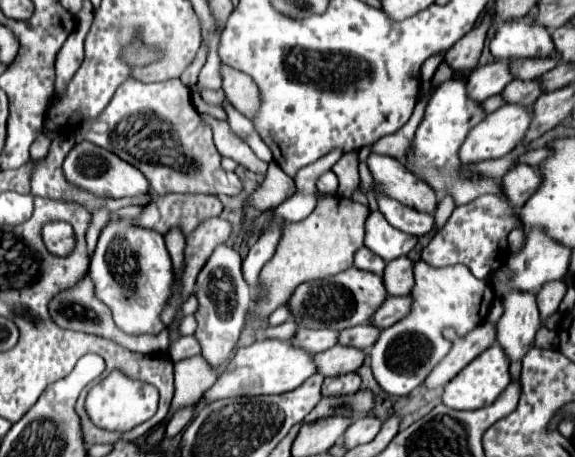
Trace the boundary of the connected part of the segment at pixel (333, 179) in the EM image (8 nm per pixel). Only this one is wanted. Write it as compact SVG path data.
M327 171L323 173L319 179L317 179L317 189L323 191L323 193L331 193L331 191L337 191L337 185L339 185L339 179L333 171Z

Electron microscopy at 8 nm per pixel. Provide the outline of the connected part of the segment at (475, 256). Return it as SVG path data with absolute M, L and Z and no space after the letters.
M483 195L483 199L475 199L471 205L455 207L447 225L435 233L431 243L423 249L423 261L431 267L449 267L449 265L465 265L477 279L489 279L497 273L509 257L507 235L515 227L515 217L511 215L511 207L503 203L503 199L495 199L495 195Z

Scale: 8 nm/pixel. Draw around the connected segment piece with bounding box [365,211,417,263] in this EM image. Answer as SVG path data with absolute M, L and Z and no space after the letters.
M373 211L367 219L365 245L385 263L389 263L397 257L409 255L409 251L413 251L417 245L417 237L391 227L387 219L383 219L383 213Z

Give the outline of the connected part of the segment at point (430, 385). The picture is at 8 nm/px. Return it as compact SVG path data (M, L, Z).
M491 323L479 325L471 335L465 335L463 339L455 339L455 347L451 349L451 355L431 371L431 375L425 379L425 389L437 389L445 387L461 369L465 369L477 355L481 355L487 347L495 343L495 327Z

